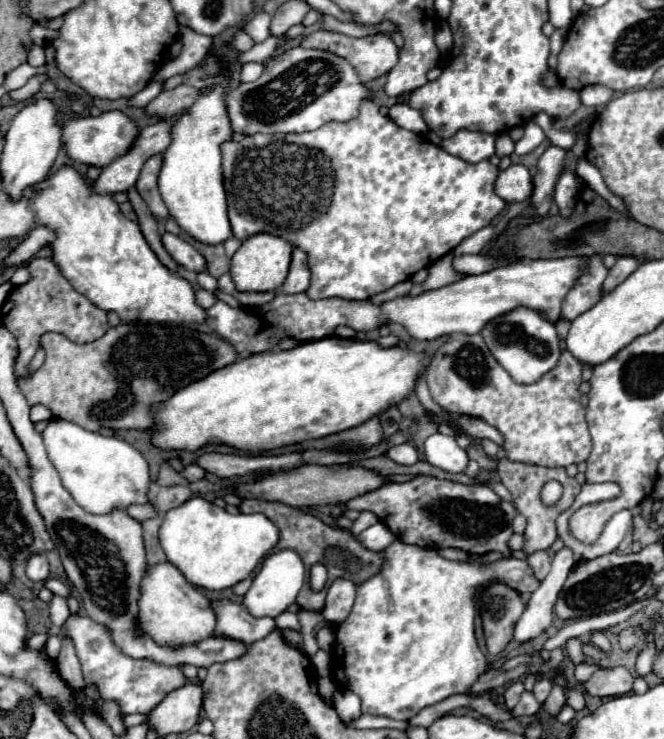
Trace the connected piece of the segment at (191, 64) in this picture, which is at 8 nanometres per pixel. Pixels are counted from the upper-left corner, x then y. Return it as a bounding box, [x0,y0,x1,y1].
[153,26,213,80]

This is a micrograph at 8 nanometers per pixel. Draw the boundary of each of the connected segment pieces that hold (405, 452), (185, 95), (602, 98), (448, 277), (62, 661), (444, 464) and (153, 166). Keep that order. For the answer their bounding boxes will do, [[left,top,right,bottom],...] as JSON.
[[387,442,419,466],[147,84,197,118],[579,86,613,108],[409,254,465,296],[55,638,87,690],[425,434,469,472],[135,154,167,218]]

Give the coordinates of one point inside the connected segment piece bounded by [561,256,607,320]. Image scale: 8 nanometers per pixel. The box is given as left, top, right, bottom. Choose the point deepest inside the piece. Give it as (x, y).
(587, 291)

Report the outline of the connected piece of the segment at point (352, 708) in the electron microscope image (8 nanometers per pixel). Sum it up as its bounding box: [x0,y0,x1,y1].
[335,690,361,722]

